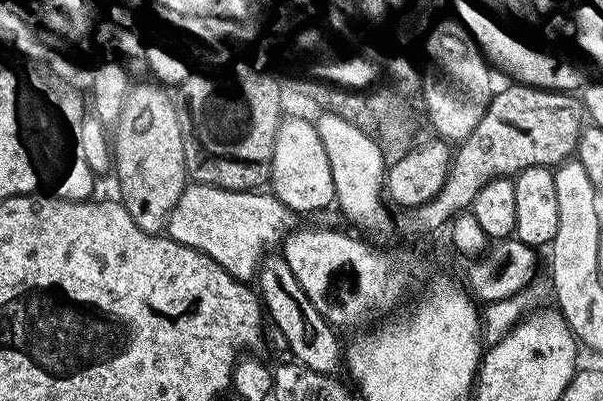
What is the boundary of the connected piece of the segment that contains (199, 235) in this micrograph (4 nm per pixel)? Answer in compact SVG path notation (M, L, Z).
M199 182L196 186L188 184L184 188L168 218L166 237L182 246L200 250L215 263L221 264L235 279L252 281L265 260L265 248L278 247L296 227L297 216L269 192L261 194L210 185Z

